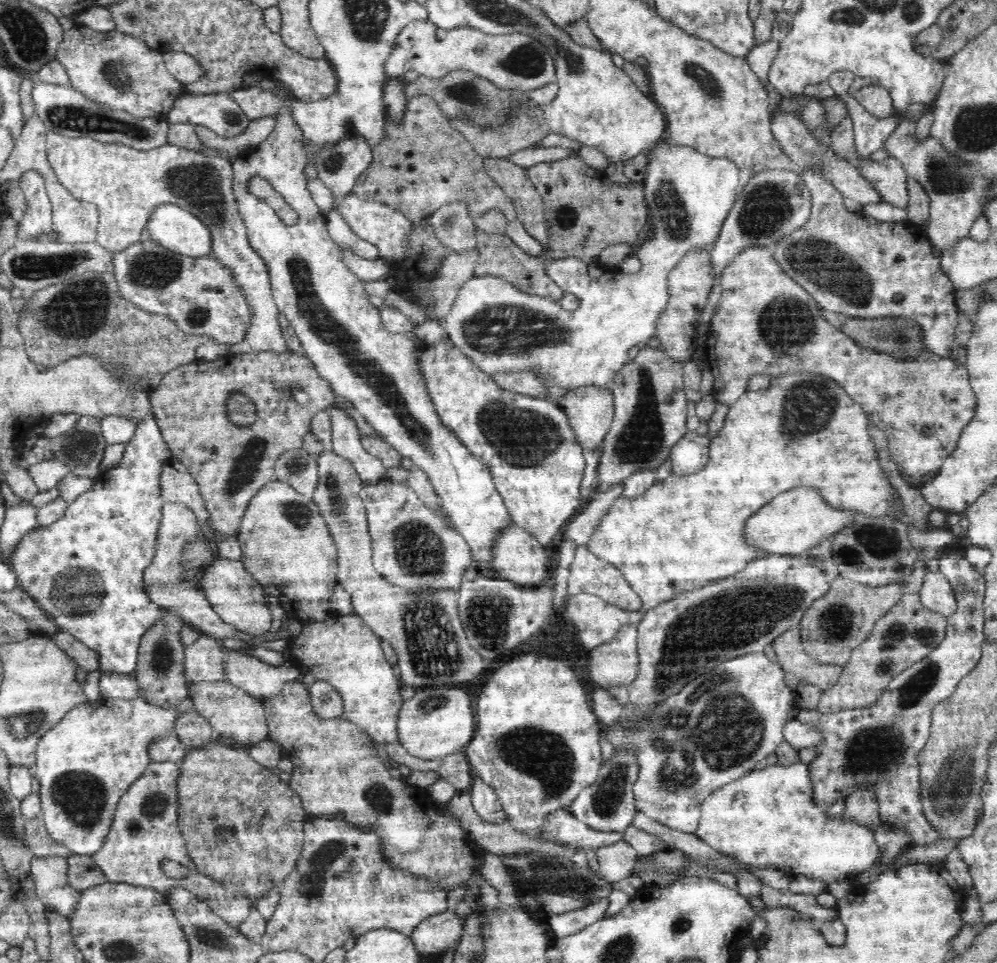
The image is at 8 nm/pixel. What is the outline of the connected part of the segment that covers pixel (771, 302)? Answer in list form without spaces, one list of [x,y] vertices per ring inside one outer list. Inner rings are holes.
[[[753,247],[738,254],[730,264],[726,264],[726,268],[722,270],[720,283],[722,283],[722,298],[718,302],[716,312],[712,314],[710,320],[710,330],[708,331],[707,340],[705,342],[705,350],[703,359],[706,361],[708,372],[714,376],[713,392],[717,402],[726,404],[731,407],[738,402],[738,399],[747,391],[749,381],[757,374],[770,374],[770,377],[785,376],[786,372],[810,372],[824,376],[838,383],[849,395],[856,404],[862,407],[862,410],[868,415],[869,420],[873,420],[886,433],[887,447],[891,458],[897,464],[901,474],[908,475],[910,479],[914,479],[919,486],[930,480],[941,469],[943,462],[949,454],[954,452],[957,447],[962,429],[974,418],[977,400],[973,388],[969,384],[968,369],[964,364],[958,364],[957,360],[948,357],[940,357],[936,353],[924,348],[922,354],[918,358],[908,358],[908,360],[898,360],[885,352],[876,352],[872,348],[862,348],[856,344],[847,334],[844,334],[840,329],[832,326],[826,317],[822,315],[822,308],[816,302],[816,299],[806,292],[804,287],[801,287],[792,277],[782,271],[776,257],[774,257],[775,248],[771,247]]]

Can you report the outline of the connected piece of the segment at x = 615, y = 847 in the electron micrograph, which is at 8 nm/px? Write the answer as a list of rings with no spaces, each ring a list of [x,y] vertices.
[[[620,840],[610,846],[596,848],[594,852],[599,861],[598,874],[604,880],[613,883],[632,875],[632,866],[638,854],[626,841]]]

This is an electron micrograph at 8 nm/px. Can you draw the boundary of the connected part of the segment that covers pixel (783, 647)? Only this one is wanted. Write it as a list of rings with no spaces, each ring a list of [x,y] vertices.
[[[800,624],[791,626],[774,640],[776,667],[783,673],[786,684],[796,691],[800,683],[808,683],[830,690],[840,678],[843,667],[816,663],[804,651],[800,636]]]

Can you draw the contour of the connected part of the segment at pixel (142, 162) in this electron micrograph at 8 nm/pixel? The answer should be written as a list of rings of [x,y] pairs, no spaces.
[[[53,131],[47,132],[46,148],[48,163],[54,170],[60,184],[68,192],[71,192],[74,198],[95,204],[98,207],[96,242],[113,254],[122,252],[122,250],[140,242],[142,230],[145,229],[145,224],[148,222],[152,211],[161,204],[175,204],[197,216],[202,224],[210,229],[213,241],[210,256],[217,258],[231,270],[236,284],[239,284],[250,307],[250,326],[240,342],[229,346],[230,354],[241,355],[242,353],[262,351],[281,353],[288,350],[280,331],[282,328],[278,323],[279,310],[272,294],[266,263],[258,255],[258,252],[251,247],[244,219],[238,211],[236,195],[234,195],[234,189],[232,189],[234,172],[229,160],[222,157],[206,156],[201,152],[170,144],[164,144],[164,146],[152,150],[136,150],[136,148],[124,144],[105,144],[92,138],[61,136]]]

